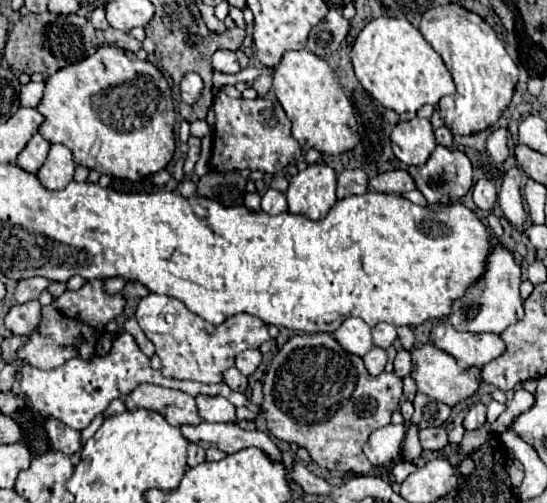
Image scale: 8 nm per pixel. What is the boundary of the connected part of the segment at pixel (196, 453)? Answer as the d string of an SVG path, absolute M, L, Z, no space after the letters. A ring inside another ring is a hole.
M190 443L188 447L188 467L196 467L204 461L204 449L198 447L196 443Z

